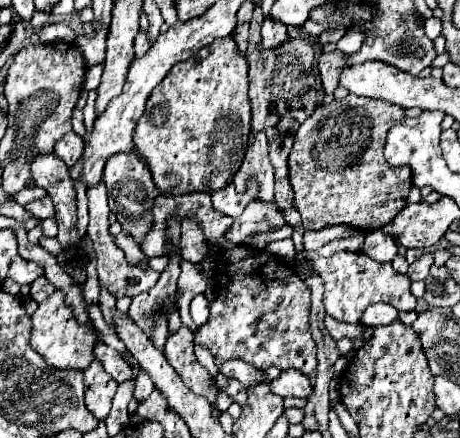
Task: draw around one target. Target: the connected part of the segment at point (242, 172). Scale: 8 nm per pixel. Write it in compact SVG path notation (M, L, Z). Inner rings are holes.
M260 130L256 134L250 134L250 146L246 150L244 162L234 176L234 186L238 192L246 190L244 182L248 176L254 176L260 184L260 200L274 200L274 166L270 164L268 156L268 140L266 134Z

